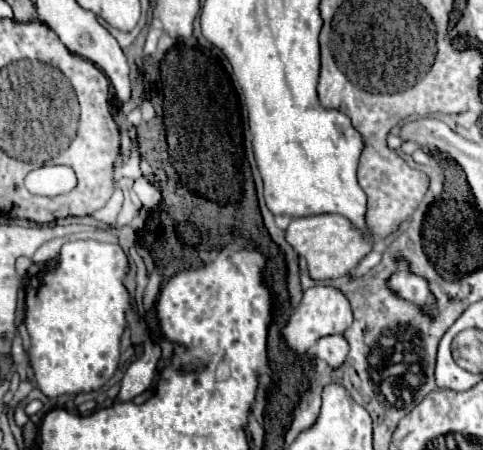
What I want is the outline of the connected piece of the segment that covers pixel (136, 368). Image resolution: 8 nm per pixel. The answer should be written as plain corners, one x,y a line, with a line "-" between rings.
148,341
144,345
144,355
140,359
136,359
134,363
130,363
130,367
126,369
124,379
122,379
122,389
118,393
120,401
130,401
152,385
154,375
156,375
156,363
160,359
160,357
156,357
156,353
160,355
160,347
156,343

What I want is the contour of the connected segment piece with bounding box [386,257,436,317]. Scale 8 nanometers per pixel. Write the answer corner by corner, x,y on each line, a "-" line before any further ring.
398,257
396,271
386,279
386,287
398,299
412,303
422,315
426,315
426,317
436,315
436,297
430,291
428,279
422,275
416,275
406,259

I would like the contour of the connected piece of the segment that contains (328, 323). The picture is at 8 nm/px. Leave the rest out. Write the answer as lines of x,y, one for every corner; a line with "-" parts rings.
318,285
304,291
300,305
290,315
286,327
282,329
282,337
284,337
284,343
296,355
306,355
306,351
318,339
328,337
328,335
342,335
350,325
352,325
352,309
348,307
348,299
344,299
344,295
340,295
340,291
336,291
334,287

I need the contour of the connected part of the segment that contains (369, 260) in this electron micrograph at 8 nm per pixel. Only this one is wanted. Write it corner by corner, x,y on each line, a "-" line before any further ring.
370,251
370,253
358,263
358,267
352,271
352,275
366,275
372,267
376,267
376,265
380,263
380,259
382,259
382,253
380,253
380,251

